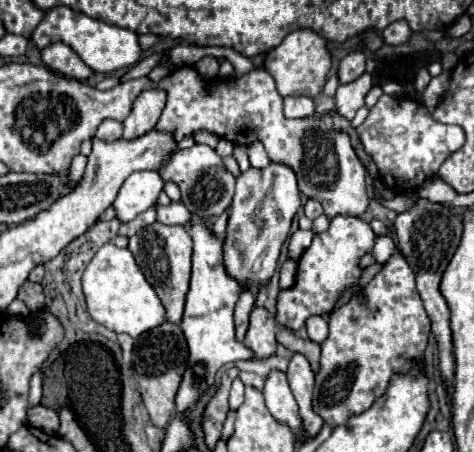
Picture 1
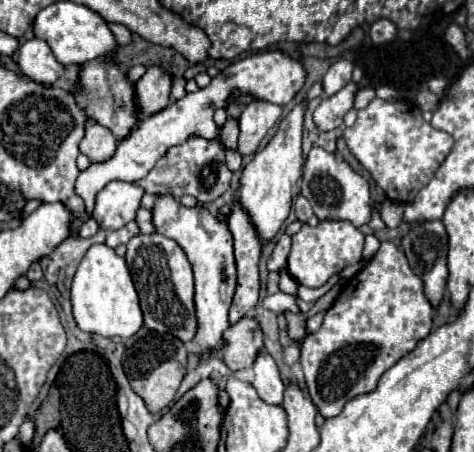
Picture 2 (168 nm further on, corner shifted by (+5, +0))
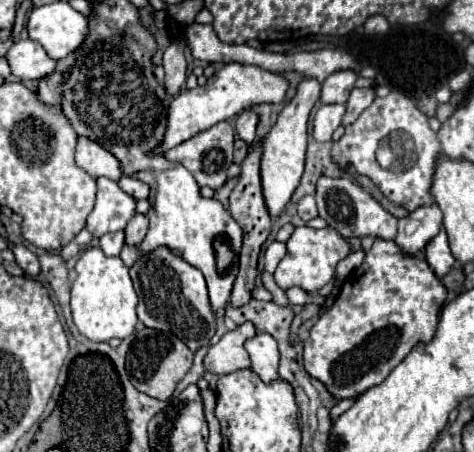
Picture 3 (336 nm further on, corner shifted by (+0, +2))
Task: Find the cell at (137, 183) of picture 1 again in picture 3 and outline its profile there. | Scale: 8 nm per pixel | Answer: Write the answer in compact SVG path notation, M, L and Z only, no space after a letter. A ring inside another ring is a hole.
M96 177L98 195L92 213L88 215L86 229L94 237L102 237L110 231L120 231L136 215L136 199L120 189L120 185L108 177Z

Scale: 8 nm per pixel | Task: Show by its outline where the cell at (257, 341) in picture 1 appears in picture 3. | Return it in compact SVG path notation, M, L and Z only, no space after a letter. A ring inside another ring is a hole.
M250 321L222 335L222 339L216 345L212 345L204 357L206 371L226 375L240 369L248 369L250 361L248 361L248 351L244 349L244 341L252 339L254 335L256 335L256 329Z

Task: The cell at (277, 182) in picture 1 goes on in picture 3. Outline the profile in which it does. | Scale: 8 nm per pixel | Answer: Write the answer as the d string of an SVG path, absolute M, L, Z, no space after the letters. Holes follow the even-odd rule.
M304 79L298 85L296 95L292 101L282 109L278 115L278 121L270 129L270 133L264 137L262 145L262 161L260 161L260 177L262 179L262 193L268 207L268 213L272 219L280 217L292 199L292 193L296 191L300 177L304 173L304 155L306 155L306 141L308 141L308 117L314 107L314 103L320 99L322 85L316 79Z

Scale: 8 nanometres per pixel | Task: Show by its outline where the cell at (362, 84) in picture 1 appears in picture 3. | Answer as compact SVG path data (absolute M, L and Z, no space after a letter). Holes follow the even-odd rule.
M334 103L334 105L320 105L314 115L314 129L312 135L316 141L330 141L332 133L342 123L342 117L346 113L346 103Z

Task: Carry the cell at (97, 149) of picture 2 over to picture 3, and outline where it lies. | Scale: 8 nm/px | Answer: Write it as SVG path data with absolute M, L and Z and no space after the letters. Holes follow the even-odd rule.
M80 137L78 139L78 147L76 147L76 163L88 171L88 175L92 177L108 177L118 181L122 177L122 167L120 161L108 153L108 149L104 149L100 143L96 141L88 141L88 137Z

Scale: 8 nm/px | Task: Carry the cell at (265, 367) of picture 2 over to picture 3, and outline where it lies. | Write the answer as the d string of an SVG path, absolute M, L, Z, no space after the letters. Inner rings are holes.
M258 333L254 339L246 341L246 351L252 359L252 371L264 381L278 381L278 345L272 335Z

